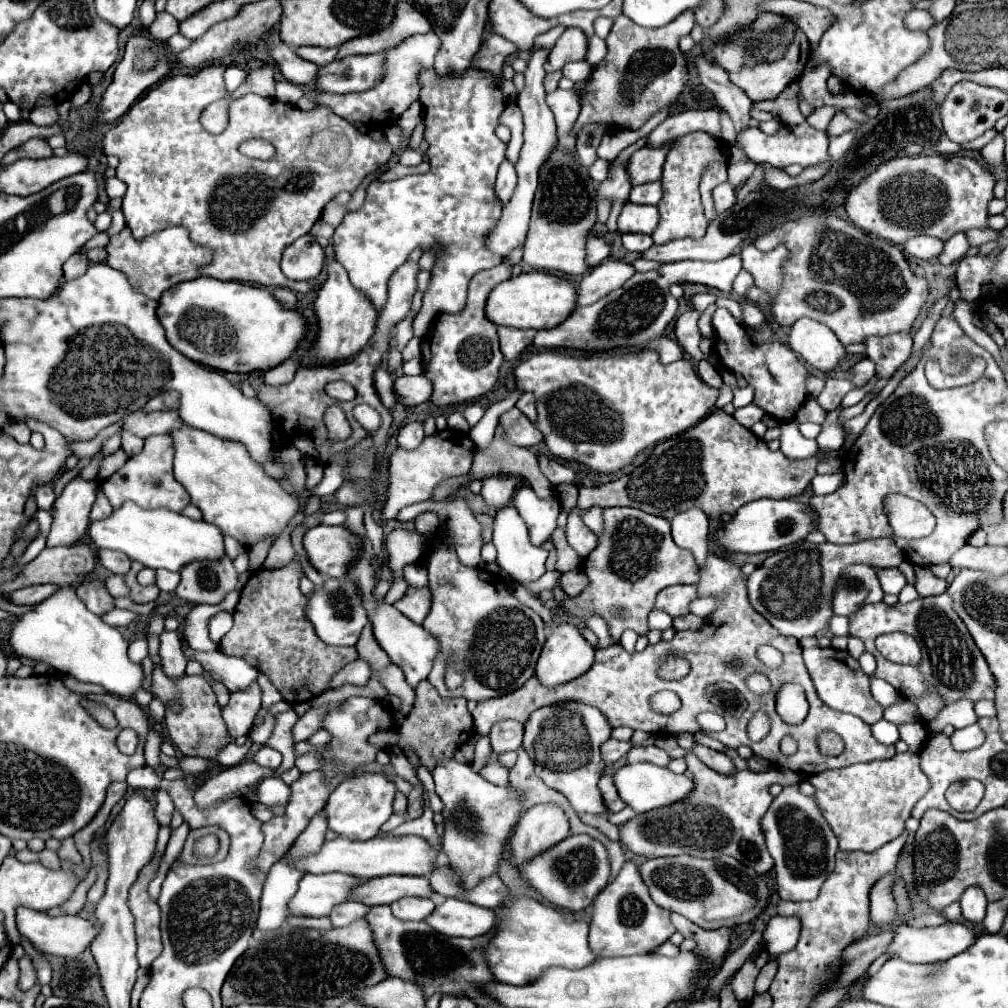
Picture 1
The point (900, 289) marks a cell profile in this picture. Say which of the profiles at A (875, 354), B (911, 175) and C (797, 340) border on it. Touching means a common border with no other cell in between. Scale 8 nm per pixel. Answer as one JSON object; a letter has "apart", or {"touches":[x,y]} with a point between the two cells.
{"A":{"touches":[886,335]},"B":{"touches":[873,235]},"C":{"touches":[824,325]}}

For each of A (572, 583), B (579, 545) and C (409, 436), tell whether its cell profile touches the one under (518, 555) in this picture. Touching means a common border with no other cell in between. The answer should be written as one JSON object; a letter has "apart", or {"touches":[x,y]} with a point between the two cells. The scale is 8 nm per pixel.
{"A":"apart","B":"apart","C":"apart"}

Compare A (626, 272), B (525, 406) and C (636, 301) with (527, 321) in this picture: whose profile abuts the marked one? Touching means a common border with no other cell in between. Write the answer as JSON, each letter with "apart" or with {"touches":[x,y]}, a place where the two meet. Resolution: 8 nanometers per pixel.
{"A":{"touches":[577,293]},"B":"apart","C":{"touches":[559,323]}}

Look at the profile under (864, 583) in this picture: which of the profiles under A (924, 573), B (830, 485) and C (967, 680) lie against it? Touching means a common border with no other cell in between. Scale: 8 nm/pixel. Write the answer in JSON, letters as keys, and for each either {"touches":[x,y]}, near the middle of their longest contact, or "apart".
{"A":"apart","B":"apart","C":{"touches":[863,606]}}

